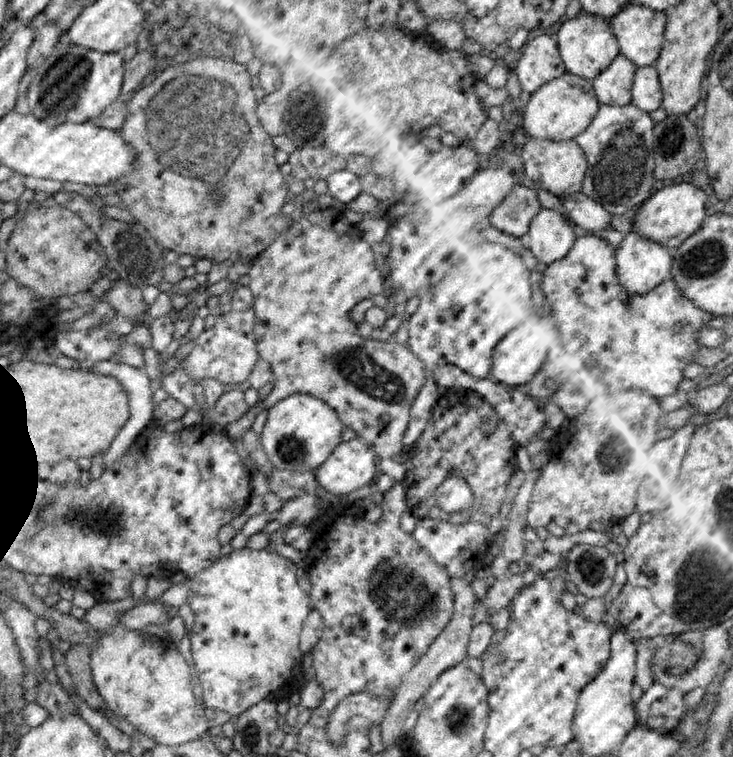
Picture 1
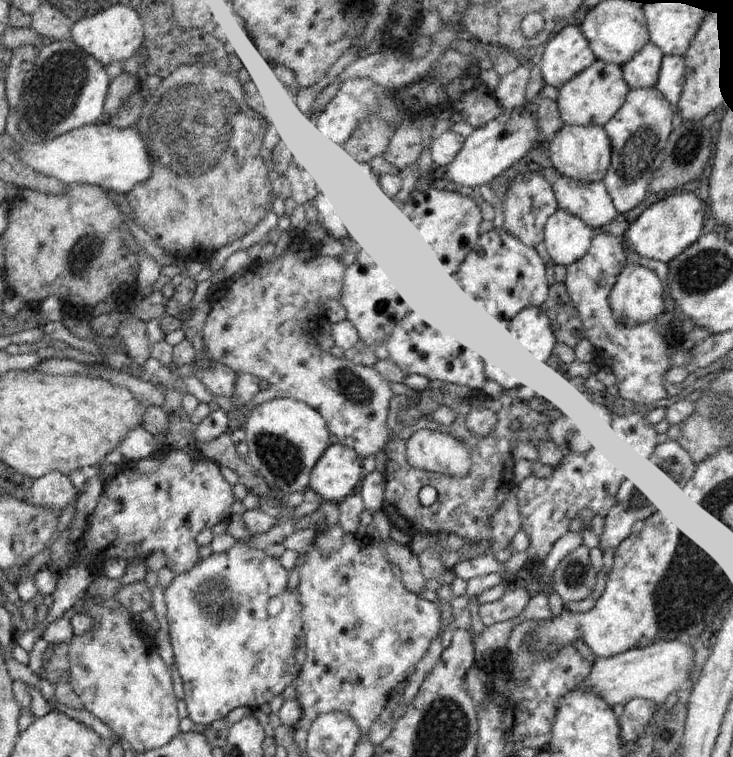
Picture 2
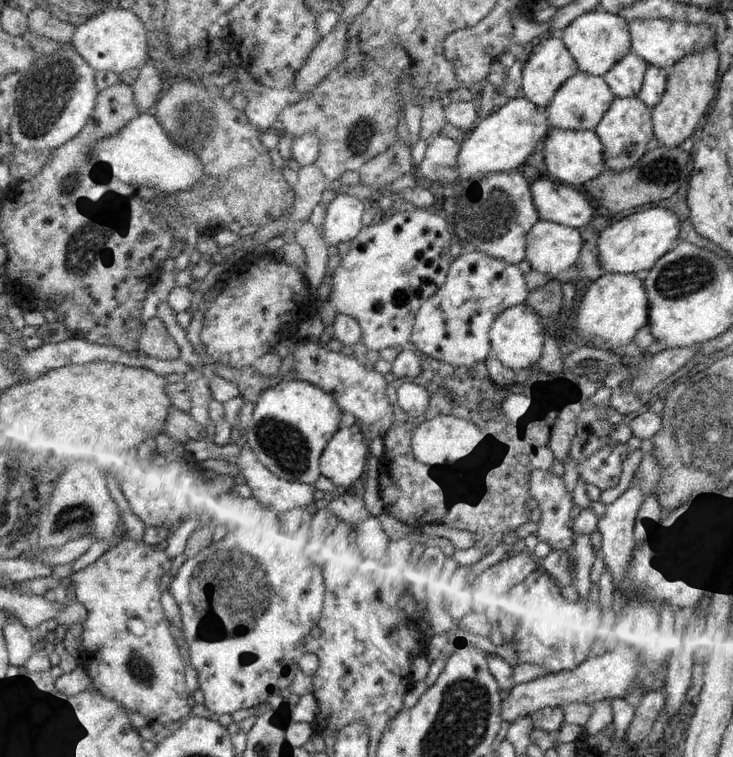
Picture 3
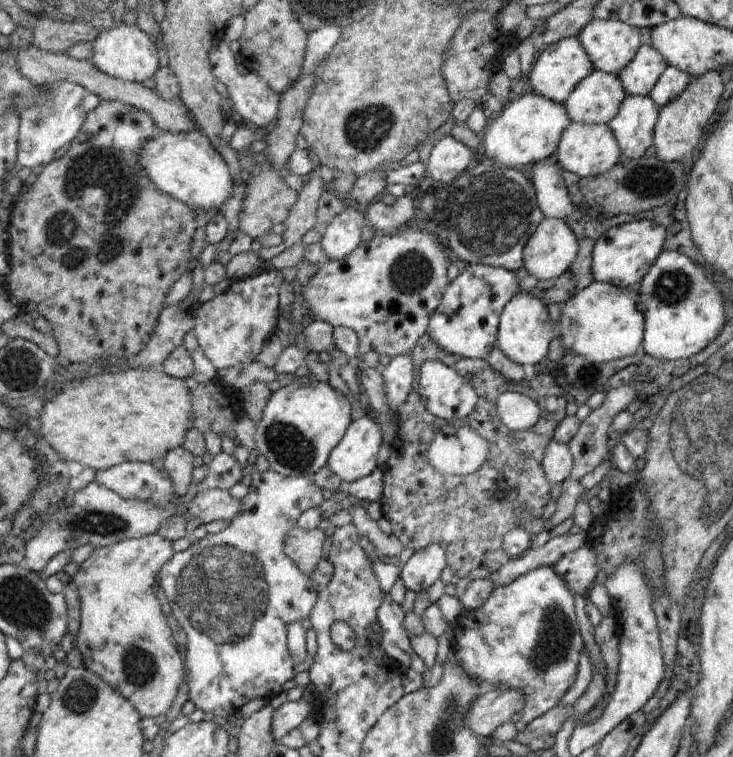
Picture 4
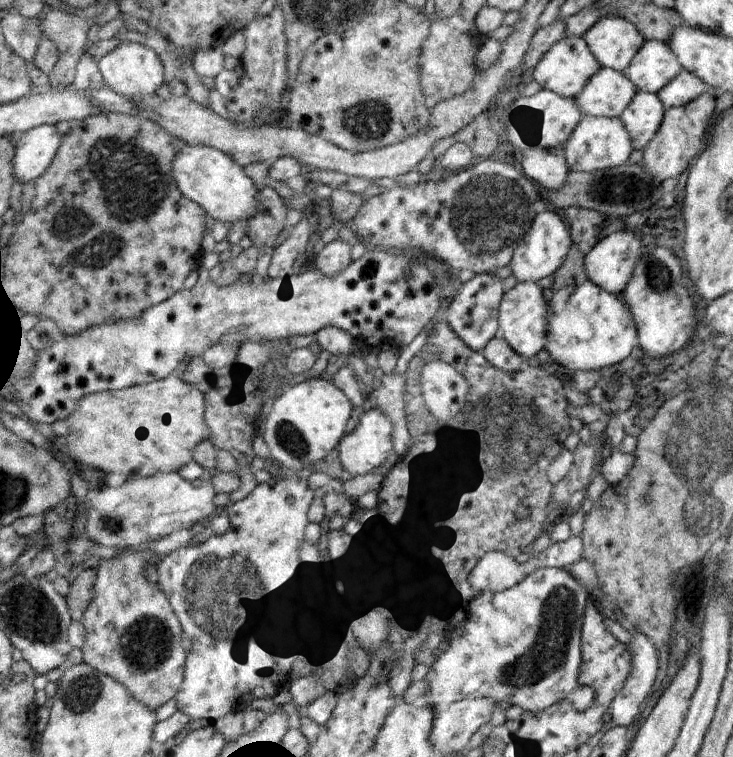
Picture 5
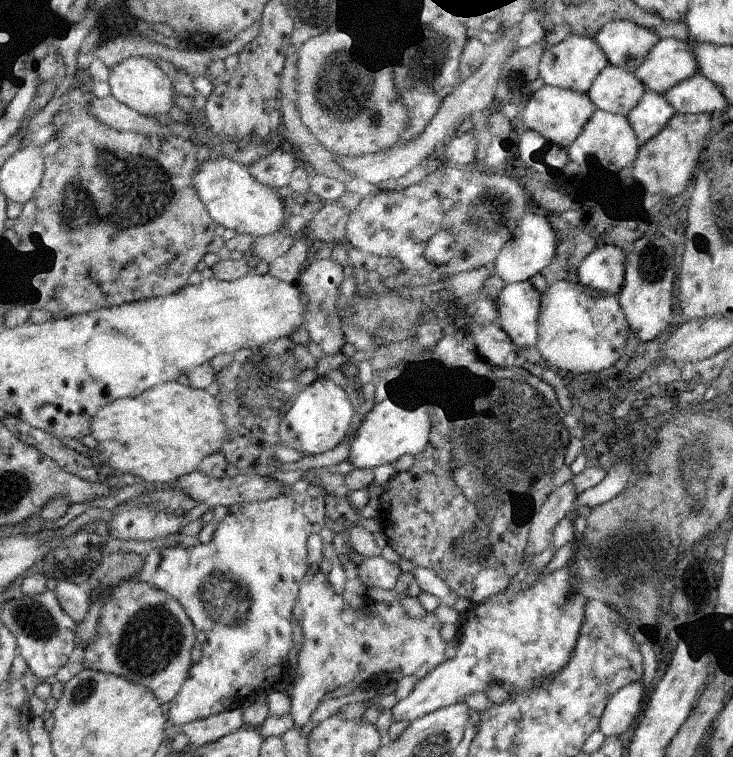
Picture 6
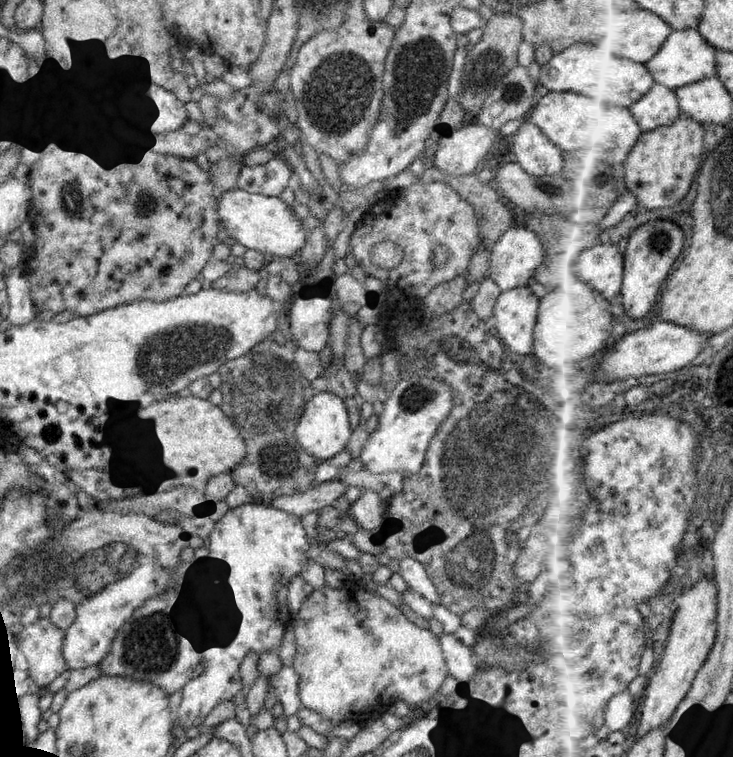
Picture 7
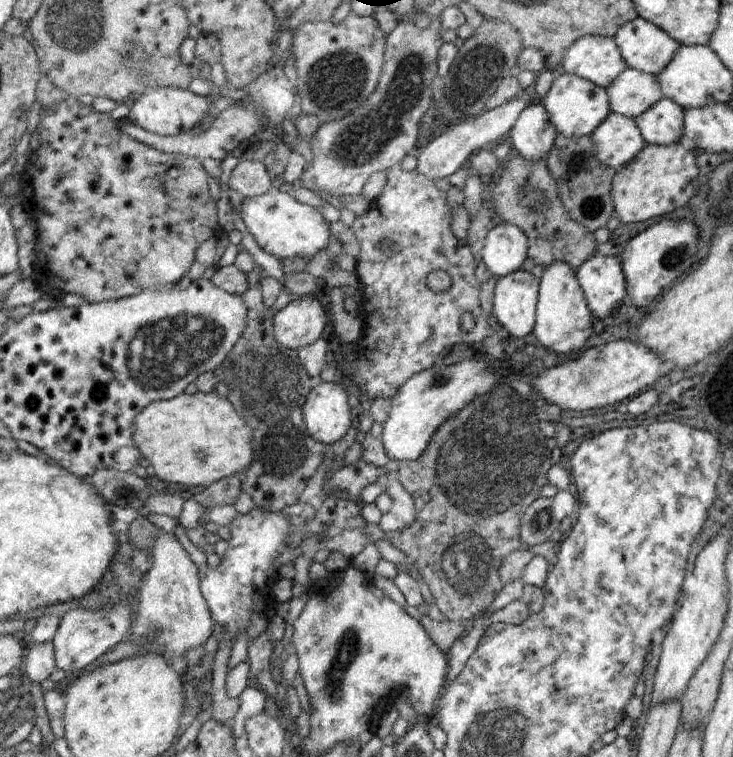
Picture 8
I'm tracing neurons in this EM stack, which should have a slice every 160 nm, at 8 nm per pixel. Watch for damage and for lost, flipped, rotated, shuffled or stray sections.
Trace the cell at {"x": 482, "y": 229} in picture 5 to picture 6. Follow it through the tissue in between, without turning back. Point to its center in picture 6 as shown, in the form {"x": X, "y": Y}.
{"x": 480, "y": 208}

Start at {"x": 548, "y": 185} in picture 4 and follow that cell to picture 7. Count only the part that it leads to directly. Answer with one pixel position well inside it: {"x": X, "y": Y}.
{"x": 533, "y": 152}

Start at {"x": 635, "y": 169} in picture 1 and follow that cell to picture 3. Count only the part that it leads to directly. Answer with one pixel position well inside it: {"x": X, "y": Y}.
{"x": 627, "y": 127}

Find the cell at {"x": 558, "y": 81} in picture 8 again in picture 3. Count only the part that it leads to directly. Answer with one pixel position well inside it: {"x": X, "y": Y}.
{"x": 503, "y": 142}

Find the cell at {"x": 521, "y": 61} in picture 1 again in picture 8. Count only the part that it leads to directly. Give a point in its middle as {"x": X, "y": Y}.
{"x": 595, "y": 58}

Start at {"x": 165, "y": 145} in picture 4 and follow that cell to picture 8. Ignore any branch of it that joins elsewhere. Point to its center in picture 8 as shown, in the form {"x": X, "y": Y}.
{"x": 282, "y": 227}

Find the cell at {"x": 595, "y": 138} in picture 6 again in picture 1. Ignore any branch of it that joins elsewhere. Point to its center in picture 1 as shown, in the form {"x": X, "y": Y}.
{"x": 559, "y": 167}

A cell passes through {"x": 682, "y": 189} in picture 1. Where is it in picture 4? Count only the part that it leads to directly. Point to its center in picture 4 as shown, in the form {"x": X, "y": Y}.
{"x": 621, "y": 257}

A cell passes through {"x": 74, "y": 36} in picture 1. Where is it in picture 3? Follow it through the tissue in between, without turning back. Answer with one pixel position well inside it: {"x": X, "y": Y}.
{"x": 117, "y": 41}

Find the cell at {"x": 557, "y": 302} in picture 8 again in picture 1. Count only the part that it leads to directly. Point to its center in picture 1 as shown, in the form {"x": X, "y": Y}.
{"x": 642, "y": 266}

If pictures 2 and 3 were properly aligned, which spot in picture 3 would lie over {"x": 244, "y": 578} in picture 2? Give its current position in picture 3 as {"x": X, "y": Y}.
{"x": 262, "y": 568}

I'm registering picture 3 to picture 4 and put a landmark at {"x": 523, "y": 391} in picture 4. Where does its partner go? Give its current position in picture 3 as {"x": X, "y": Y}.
{"x": 517, "y": 389}

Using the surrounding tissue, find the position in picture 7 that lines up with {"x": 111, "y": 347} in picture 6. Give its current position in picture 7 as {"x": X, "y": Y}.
{"x": 110, "y": 356}

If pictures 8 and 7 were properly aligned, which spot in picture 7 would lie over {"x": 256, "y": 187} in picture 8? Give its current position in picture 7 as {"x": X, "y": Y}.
{"x": 255, "y": 196}

